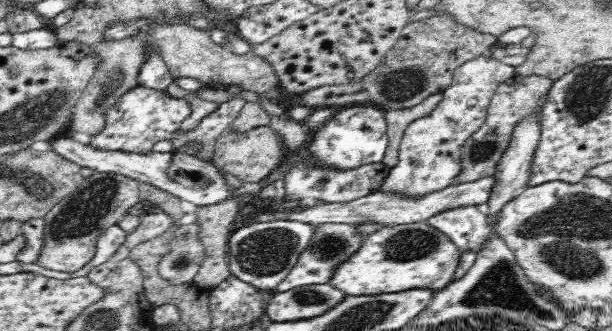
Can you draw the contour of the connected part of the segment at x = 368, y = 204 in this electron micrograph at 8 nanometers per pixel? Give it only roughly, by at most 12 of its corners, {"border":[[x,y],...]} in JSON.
{"border":[[494,175],[419,197],[374,191],[341,203],[261,211],[272,219],[318,226],[419,223],[462,206],[485,207]]}

